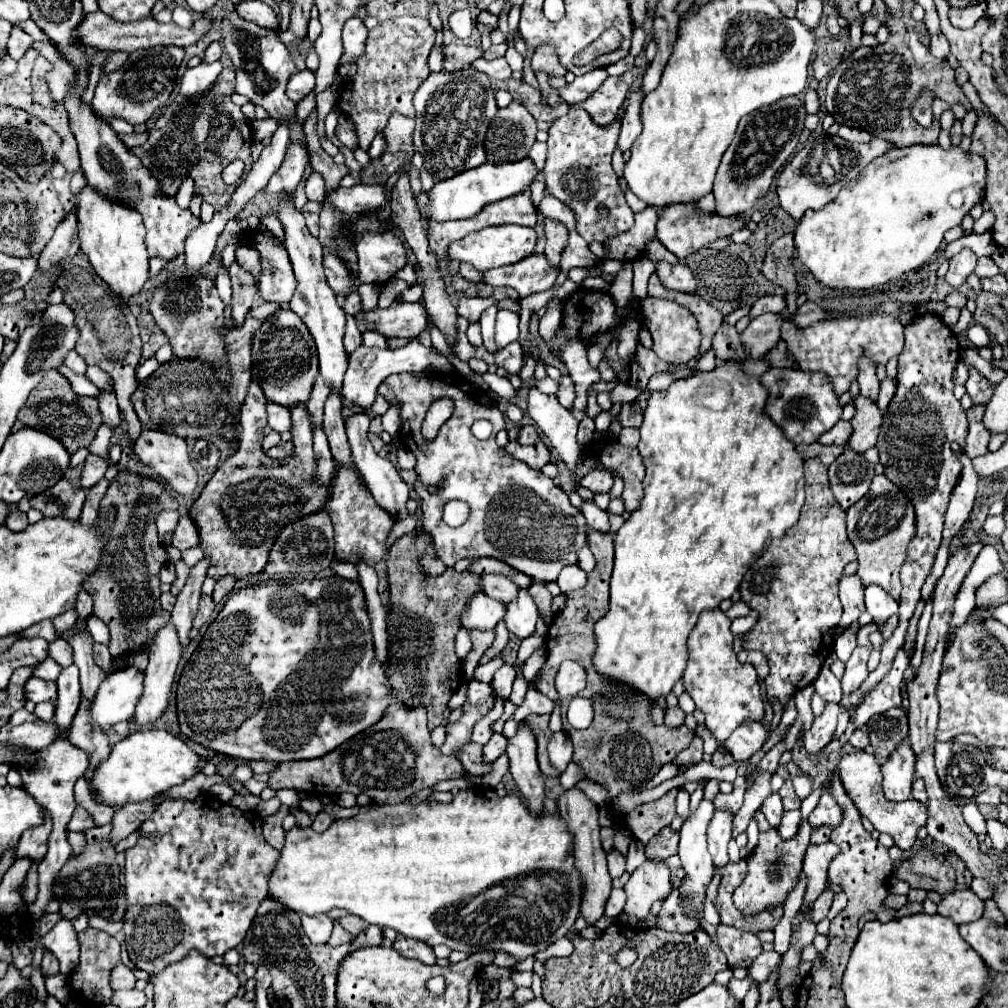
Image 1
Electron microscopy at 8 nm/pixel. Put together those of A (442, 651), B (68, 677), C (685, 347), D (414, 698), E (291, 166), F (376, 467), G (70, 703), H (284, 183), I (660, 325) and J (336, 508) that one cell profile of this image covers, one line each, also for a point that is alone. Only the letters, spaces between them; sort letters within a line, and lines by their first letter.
A D
B G
C I
E H
F
J

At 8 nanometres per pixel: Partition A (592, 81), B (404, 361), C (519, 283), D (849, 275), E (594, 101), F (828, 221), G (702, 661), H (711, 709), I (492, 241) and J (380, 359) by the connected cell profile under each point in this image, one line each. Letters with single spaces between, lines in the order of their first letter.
A
B J
C
D F
E
G H
I

